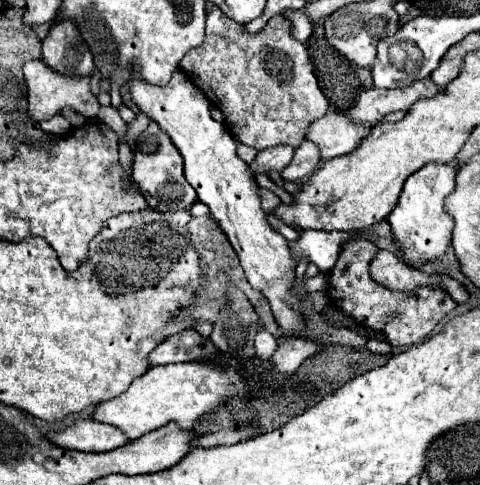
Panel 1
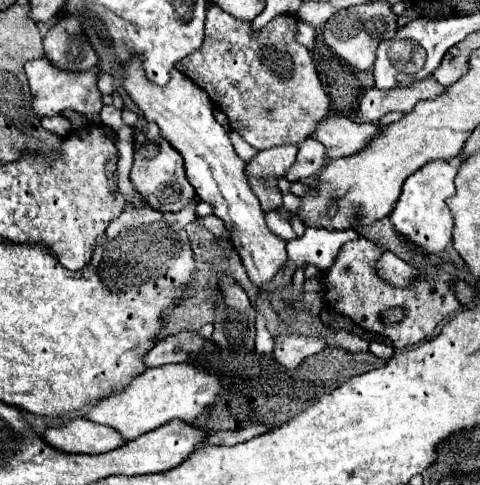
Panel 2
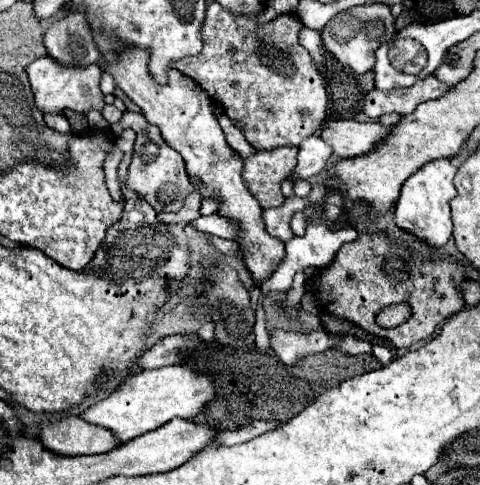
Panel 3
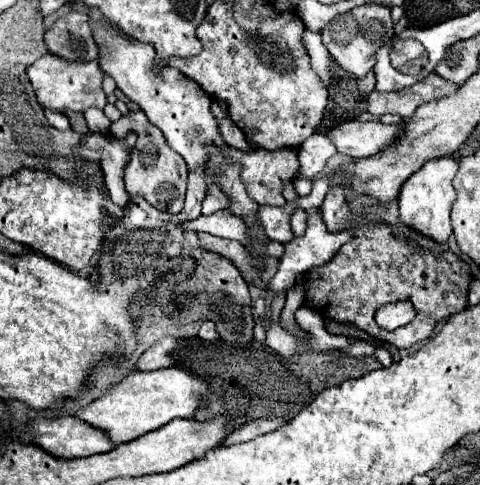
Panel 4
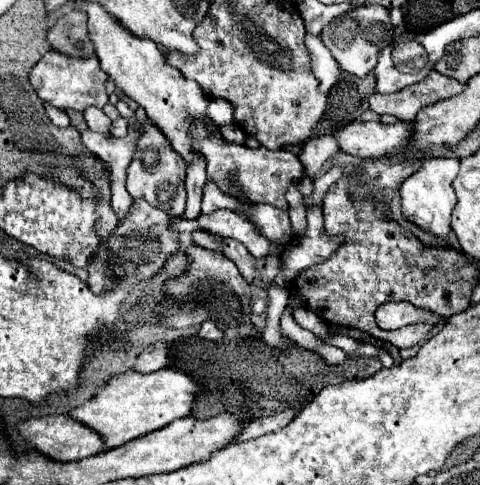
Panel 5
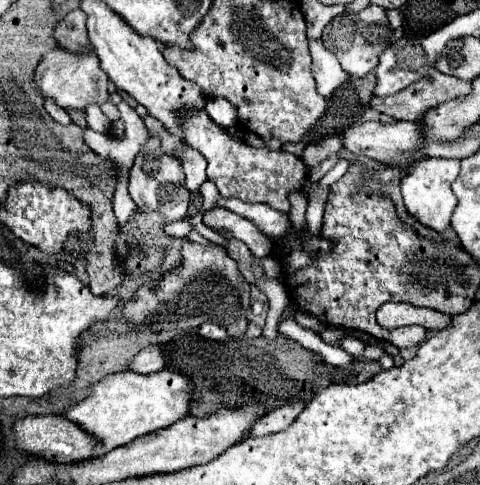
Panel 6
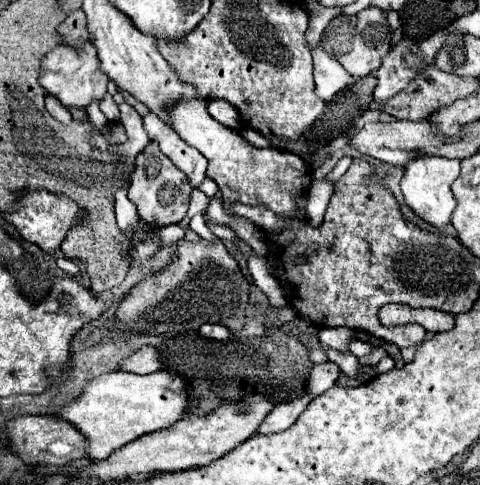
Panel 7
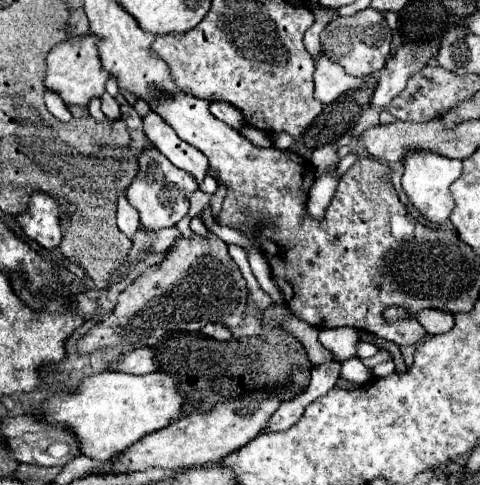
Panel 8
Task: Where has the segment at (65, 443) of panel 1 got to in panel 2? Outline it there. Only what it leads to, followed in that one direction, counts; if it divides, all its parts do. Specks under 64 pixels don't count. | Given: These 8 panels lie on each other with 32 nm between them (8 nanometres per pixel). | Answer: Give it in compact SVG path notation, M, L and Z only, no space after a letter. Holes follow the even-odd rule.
M72 418L62 426L50 426L44 432L44 442L66 454L102 454L124 444L122 436L110 428L84 418Z

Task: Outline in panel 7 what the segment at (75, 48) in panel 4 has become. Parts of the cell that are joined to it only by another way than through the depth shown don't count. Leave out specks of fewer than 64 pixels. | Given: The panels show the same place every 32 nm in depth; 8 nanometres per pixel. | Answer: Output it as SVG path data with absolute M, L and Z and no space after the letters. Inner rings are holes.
M74 10L68 14L68 18L62 22L58 32L64 36L66 44L80 46L84 40L88 40L88 28L86 28L86 16L82 10Z

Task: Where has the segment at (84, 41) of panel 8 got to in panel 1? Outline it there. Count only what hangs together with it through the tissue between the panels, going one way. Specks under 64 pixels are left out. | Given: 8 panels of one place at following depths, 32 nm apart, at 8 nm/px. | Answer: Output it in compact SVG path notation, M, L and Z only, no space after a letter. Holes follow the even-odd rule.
M44 60L26 62L24 76L26 76L26 84L28 84L28 114L36 122L56 116L62 108L72 108L86 118L94 118L100 110L100 102L90 88L92 76L86 76L86 80L72 80L72 76L60 76L58 72L52 72L52 68L48 68L44 64Z

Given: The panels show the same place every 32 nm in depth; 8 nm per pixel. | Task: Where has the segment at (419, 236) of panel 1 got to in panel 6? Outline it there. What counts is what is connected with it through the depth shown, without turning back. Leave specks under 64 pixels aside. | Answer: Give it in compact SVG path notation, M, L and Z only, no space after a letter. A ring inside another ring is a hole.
M422 158L408 166L408 174L400 180L402 198L410 214L414 214L422 224L444 232L450 226L450 216L456 208L456 196L452 192L452 182L460 172L460 160L446 158Z

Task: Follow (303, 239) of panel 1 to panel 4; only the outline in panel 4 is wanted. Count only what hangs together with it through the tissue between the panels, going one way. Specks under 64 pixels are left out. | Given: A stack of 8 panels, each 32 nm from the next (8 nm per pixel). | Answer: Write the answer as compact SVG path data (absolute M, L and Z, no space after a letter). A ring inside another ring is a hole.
M320 210L312 212L312 214L308 216L308 228L306 228L304 236L292 238L292 240L286 244L286 252L284 252L284 256L282 256L282 260L280 260L280 268L278 268L276 276L270 280L270 284L268 284L266 290L270 290L270 288L272 288L272 290L288 290L288 288L292 288L298 274L308 272L310 268L328 262L330 256L334 256L334 254L338 252L338 248L340 248L344 242L348 242L352 236L354 236L352 230L345 230L341 233L339 232L339 234L330 234L330 232L326 230L326 226L324 226L324 222L322 222Z

